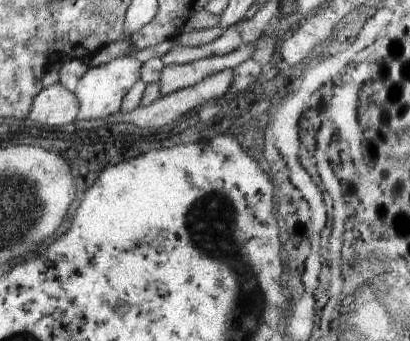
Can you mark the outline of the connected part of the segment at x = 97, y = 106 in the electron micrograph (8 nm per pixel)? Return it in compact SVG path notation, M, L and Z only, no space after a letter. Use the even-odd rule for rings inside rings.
M125 56L117 57L108 64L101 64L100 66L88 67L79 83L77 89L74 91L77 101L79 101L79 113L76 119L105 119L107 115L113 115L121 109L122 99L125 94L141 80L141 63L135 57Z

